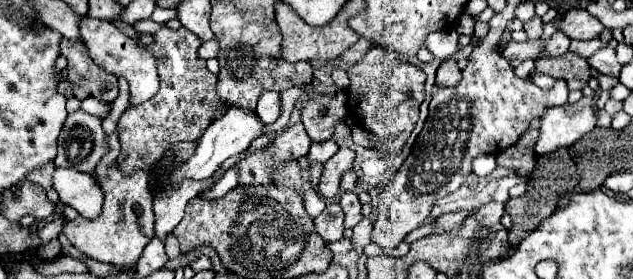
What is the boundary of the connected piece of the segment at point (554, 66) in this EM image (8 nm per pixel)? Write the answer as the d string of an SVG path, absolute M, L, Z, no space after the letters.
M568 52L560 58L540 58L530 74L530 78L534 74L550 74L552 78L564 80L568 84L570 90L582 90L588 84L590 78L590 66L584 58Z

